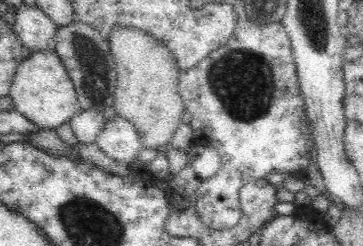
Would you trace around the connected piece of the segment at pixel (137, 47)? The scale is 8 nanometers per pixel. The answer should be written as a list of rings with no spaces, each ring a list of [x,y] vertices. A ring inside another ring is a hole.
[[[113,27],[107,41],[117,70],[115,111],[136,127],[143,149],[163,149],[181,125],[185,110],[178,92],[180,70],[173,54],[155,38],[134,27]]]

